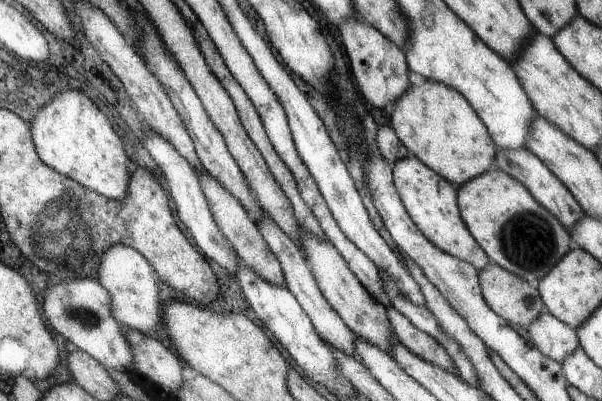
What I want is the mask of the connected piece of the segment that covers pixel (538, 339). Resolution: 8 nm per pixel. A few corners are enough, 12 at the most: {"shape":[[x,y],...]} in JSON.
{"shape":[[549,312],[527,330],[546,356],[561,363],[580,346],[577,330]]}

